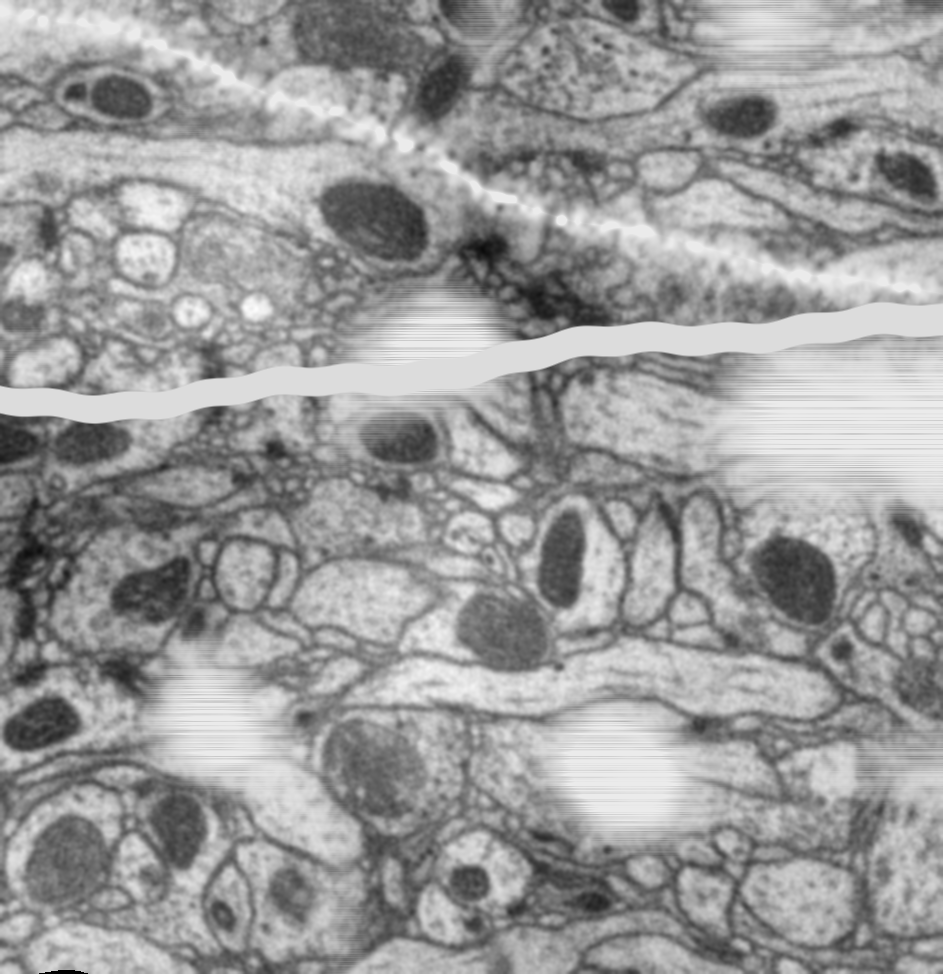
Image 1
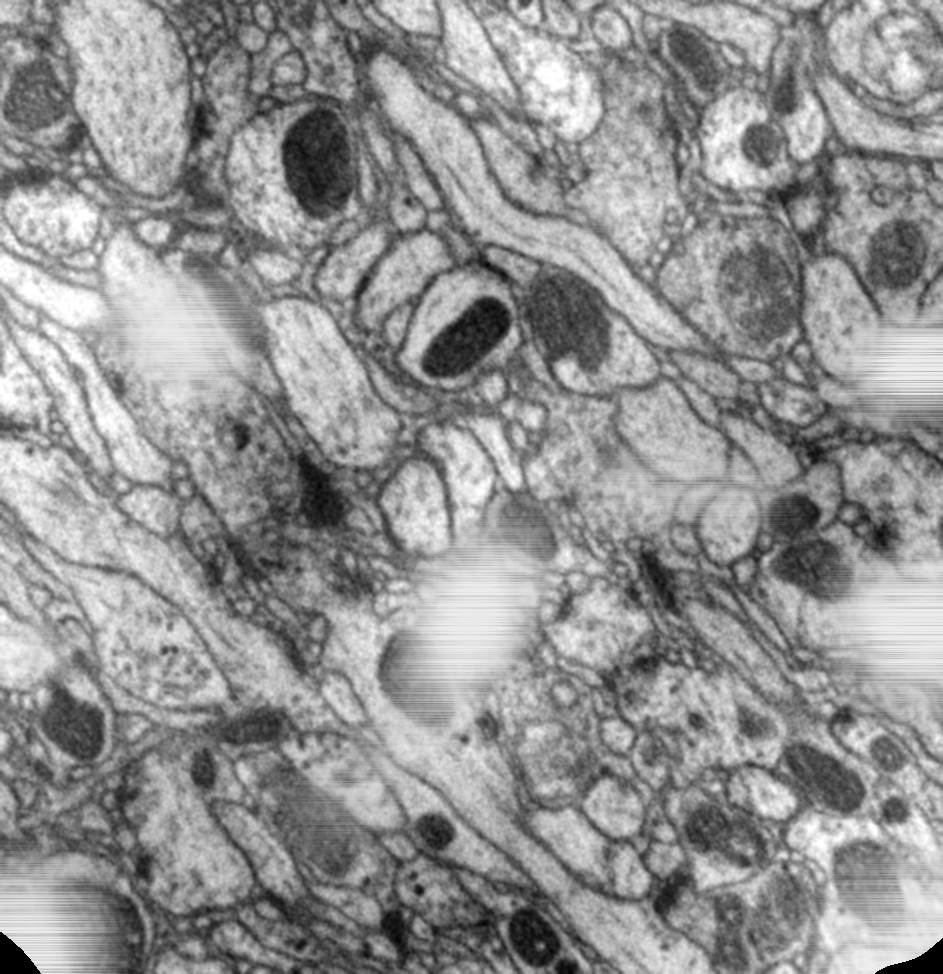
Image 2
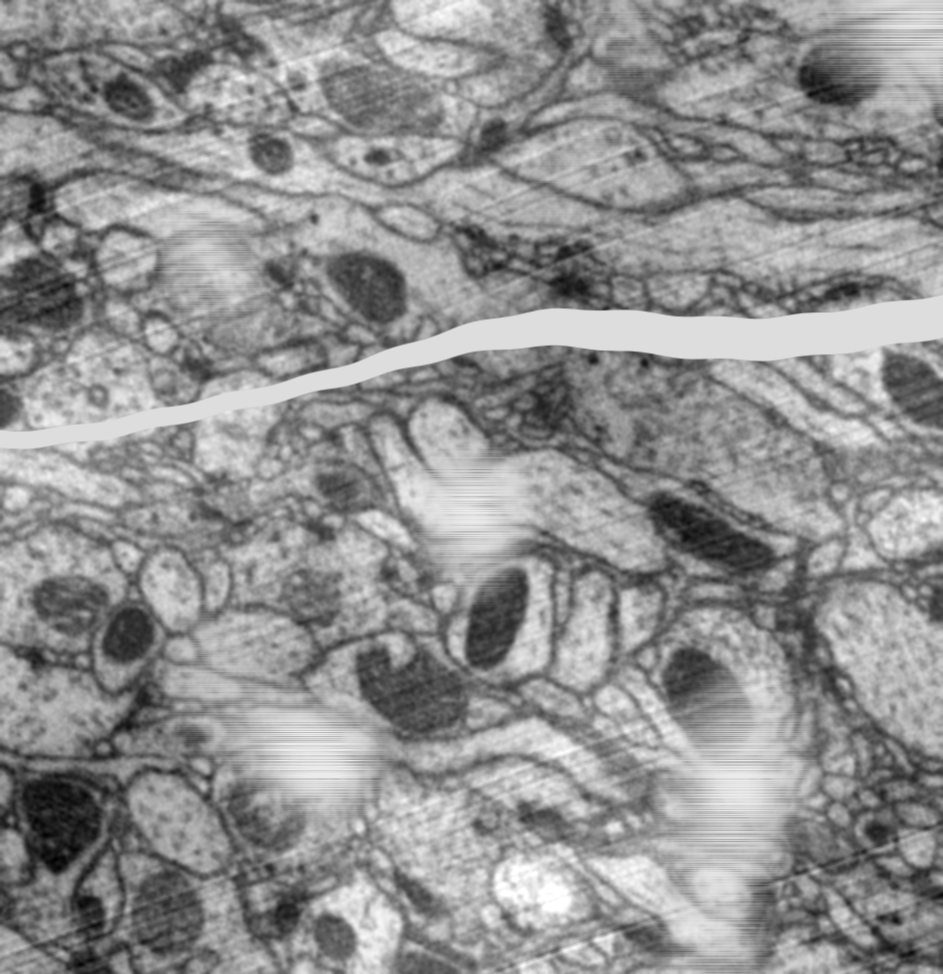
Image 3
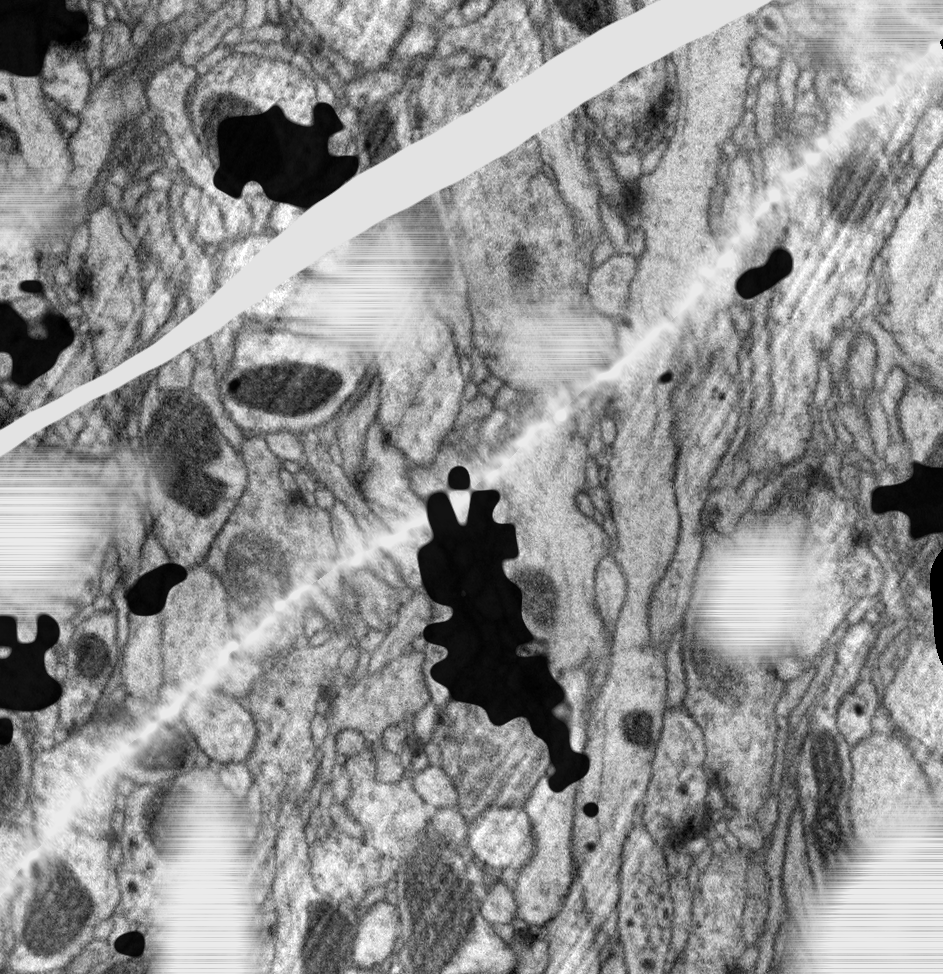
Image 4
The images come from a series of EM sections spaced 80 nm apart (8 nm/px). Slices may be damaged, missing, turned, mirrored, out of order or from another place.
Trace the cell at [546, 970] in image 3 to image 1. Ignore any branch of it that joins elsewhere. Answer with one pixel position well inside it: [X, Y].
[651, 872]

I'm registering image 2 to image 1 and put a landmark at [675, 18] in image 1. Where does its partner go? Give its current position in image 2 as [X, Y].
[48, 623]

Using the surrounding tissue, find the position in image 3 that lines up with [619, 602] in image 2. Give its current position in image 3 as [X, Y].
[229, 470]

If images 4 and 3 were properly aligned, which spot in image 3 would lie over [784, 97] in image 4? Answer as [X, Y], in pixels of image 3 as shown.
[903, 175]

